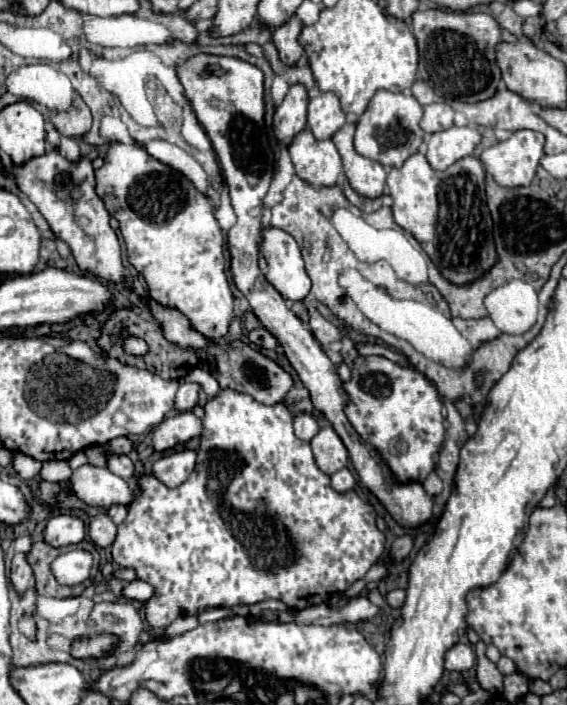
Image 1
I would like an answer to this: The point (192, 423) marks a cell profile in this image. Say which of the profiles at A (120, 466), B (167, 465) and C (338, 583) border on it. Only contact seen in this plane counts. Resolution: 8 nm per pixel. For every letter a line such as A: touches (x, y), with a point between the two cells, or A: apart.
A: apart
B: touches (168, 451)
C: touches (201, 427)

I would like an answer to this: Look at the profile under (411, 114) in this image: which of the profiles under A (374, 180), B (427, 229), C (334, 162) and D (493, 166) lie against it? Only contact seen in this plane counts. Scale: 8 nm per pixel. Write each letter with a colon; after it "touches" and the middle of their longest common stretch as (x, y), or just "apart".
A: touches (360, 153)
B: touches (405, 160)
C: apart
D: apart

